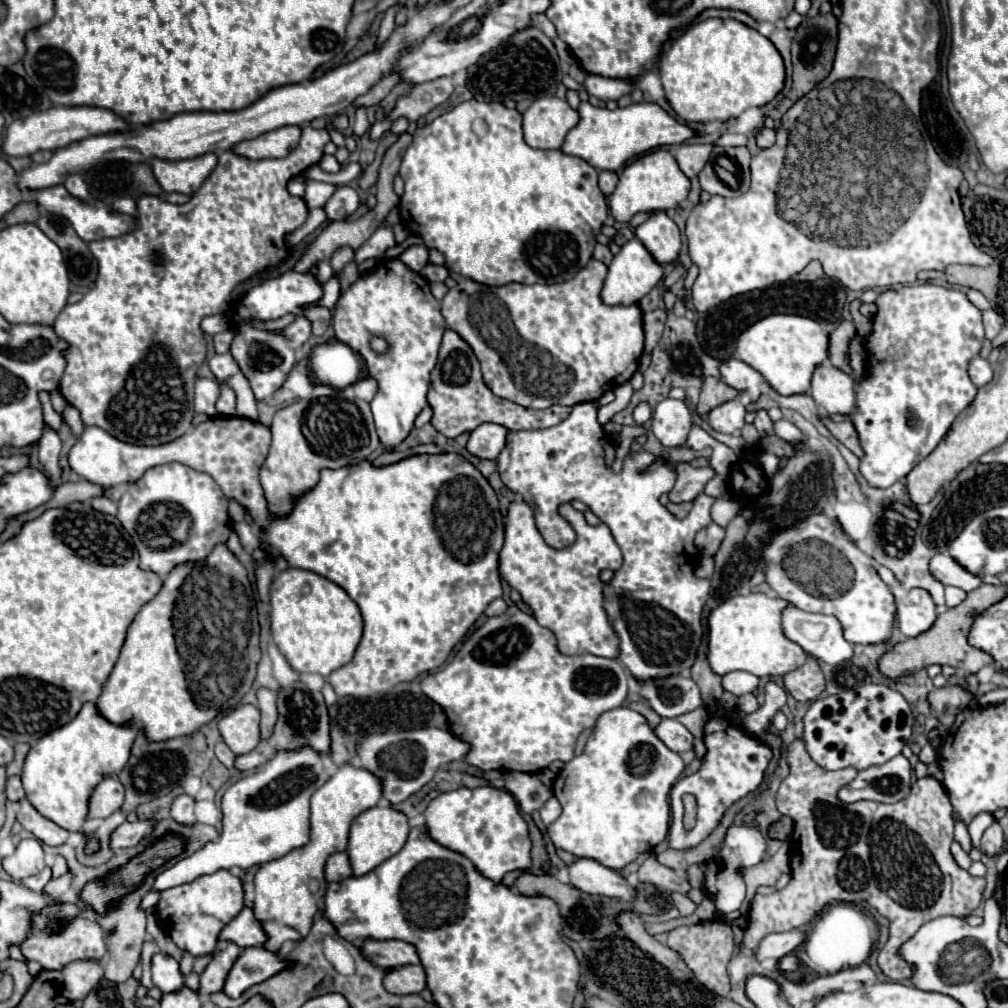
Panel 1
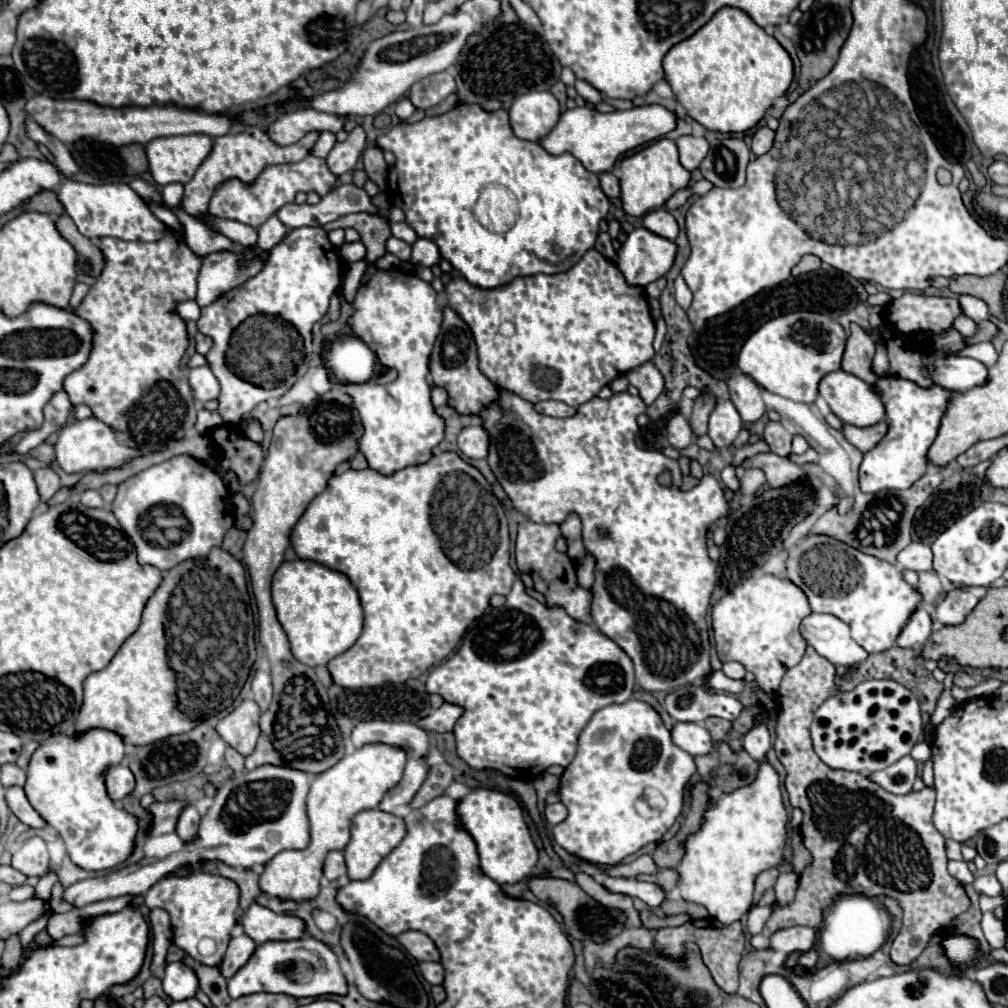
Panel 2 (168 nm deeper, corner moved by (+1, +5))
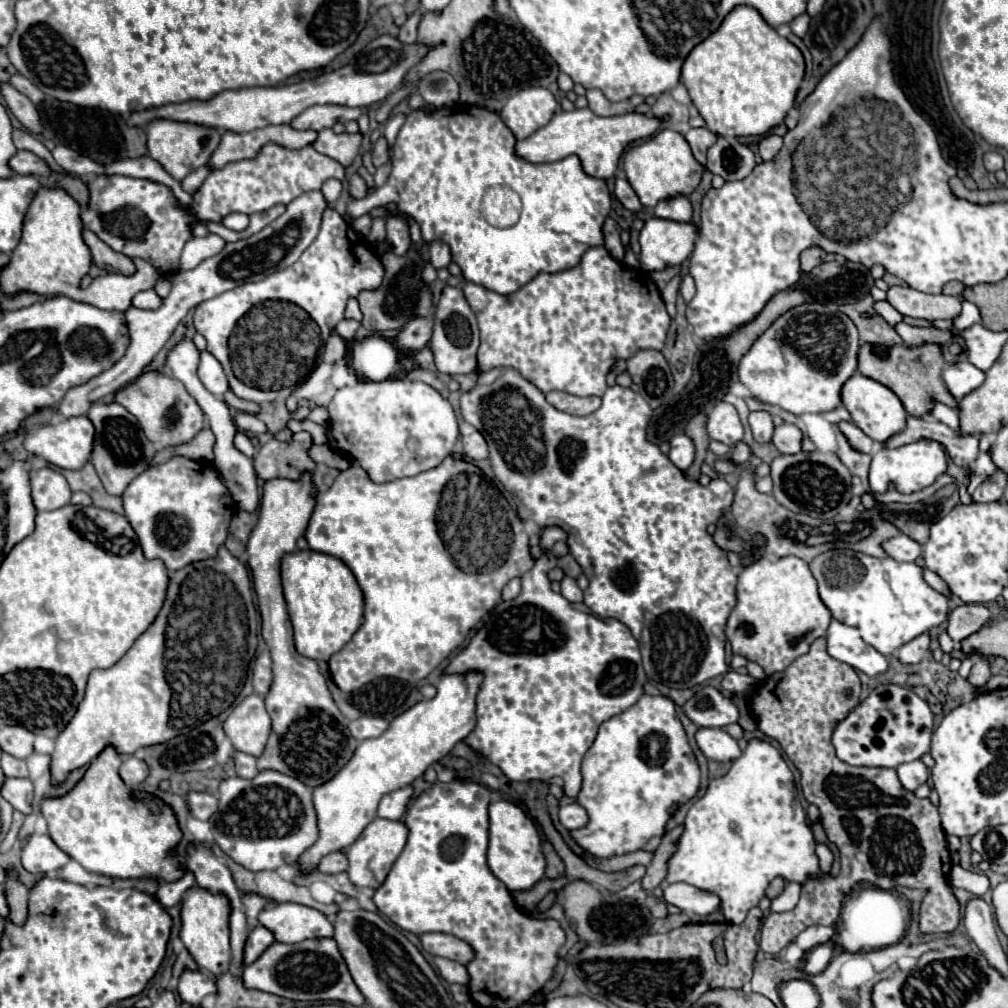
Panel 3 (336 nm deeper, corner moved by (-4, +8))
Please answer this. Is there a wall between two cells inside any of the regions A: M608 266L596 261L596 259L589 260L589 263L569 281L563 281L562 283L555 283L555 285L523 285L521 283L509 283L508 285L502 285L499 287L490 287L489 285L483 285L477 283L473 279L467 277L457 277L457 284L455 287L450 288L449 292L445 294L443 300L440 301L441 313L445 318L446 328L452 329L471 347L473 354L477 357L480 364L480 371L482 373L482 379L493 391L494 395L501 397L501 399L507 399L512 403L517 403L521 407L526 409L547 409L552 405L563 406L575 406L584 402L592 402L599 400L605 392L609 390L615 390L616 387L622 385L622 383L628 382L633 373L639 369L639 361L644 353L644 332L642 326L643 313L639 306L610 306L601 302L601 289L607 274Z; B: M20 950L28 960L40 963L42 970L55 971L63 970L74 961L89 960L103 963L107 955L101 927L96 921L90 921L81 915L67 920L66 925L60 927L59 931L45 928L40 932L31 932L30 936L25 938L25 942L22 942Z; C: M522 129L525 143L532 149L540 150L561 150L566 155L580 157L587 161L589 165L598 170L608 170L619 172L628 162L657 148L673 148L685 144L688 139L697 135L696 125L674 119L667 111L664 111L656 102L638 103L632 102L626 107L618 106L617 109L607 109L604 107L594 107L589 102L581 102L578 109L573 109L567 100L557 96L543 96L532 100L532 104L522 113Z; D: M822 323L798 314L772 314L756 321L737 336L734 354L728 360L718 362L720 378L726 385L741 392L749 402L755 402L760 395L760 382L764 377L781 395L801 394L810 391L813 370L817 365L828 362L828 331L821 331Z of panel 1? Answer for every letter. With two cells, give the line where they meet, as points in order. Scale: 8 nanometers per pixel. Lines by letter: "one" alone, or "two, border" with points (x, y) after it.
A: one
B: one
C: two, border (576, 109), (578, 116), (577, 124), (565, 135), (560, 149)
D: two, border (733, 354), (746, 364), (750, 364), (762, 376)

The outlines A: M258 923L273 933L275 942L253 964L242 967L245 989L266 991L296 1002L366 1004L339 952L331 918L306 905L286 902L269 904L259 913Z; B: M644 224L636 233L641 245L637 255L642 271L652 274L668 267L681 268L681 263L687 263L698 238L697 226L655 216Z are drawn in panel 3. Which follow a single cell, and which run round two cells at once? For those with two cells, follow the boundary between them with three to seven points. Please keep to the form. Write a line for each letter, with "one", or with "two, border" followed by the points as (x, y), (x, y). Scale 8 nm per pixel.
A: two, border (332, 937), (305, 938), (294, 943), (275, 942)
B: one

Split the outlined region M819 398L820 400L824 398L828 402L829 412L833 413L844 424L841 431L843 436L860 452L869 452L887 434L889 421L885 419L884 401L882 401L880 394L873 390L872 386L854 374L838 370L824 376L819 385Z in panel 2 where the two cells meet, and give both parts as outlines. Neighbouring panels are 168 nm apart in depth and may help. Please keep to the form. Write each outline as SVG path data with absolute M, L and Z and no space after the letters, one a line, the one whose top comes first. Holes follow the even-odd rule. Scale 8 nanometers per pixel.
M844 370L830 372L822 378L819 385L819 398L820 400L824 398L828 402L829 412L839 418L843 424L867 428L885 420L886 411L880 394L876 393L873 387L864 380L860 380L854 374L844 372Z
M882 420L879 424L868 426L867 428L858 428L858 426L843 425L843 436L860 452L866 453L872 450L883 440L889 429L889 421Z

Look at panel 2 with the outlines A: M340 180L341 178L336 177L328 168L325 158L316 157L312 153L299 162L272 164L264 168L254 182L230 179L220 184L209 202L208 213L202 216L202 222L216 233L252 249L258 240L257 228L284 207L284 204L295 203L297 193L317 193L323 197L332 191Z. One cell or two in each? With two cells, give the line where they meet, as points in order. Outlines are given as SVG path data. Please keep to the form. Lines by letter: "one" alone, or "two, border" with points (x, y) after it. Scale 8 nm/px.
A: two, border (208, 213), (235, 219), (252, 225), (256, 229)

